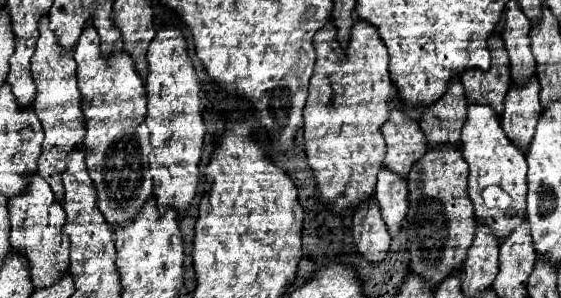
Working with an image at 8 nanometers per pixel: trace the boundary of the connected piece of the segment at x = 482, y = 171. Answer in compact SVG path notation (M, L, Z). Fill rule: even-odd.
M469 105L469 115L461 133L463 141L463 157L469 165L469 195L475 205L475 217L479 223L485 223L499 241L507 239L513 233L517 223L525 221L525 195L527 195L527 161L525 155L507 139L501 121L489 105ZM489 185L499 185L503 191L511 195L513 211L487 211L483 203L483 189Z

